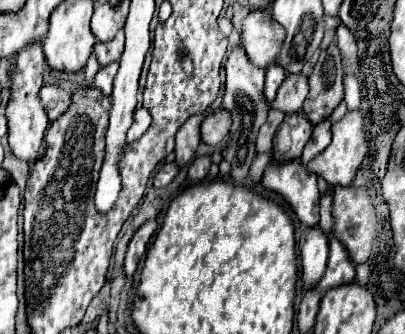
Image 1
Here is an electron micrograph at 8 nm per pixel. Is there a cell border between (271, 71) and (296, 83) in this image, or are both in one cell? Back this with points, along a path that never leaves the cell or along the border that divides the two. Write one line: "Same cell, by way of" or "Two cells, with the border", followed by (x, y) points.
Two cells, with the border (271, 105), (272, 102), (274, 102), (274, 100), (276, 99), (277, 91), (279, 90), (279, 87), (282, 85), (282, 82), (286, 79), (287, 73)

